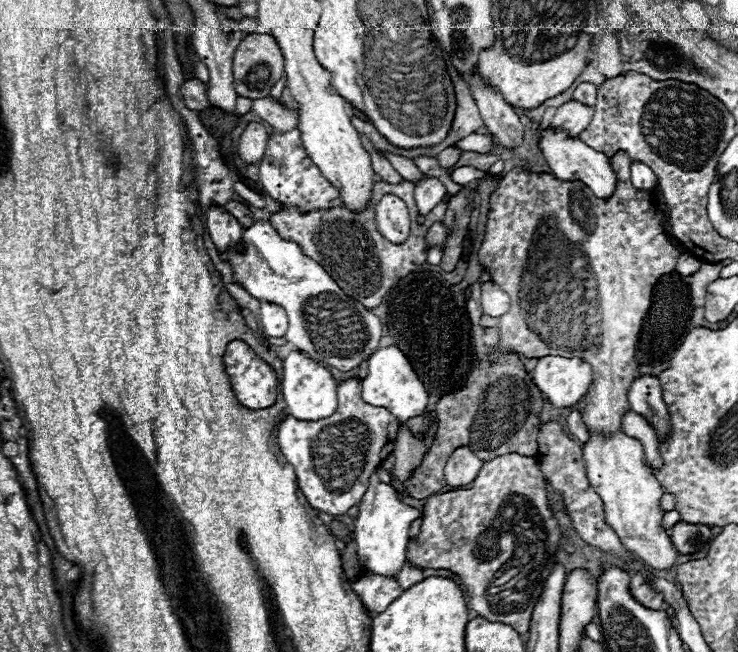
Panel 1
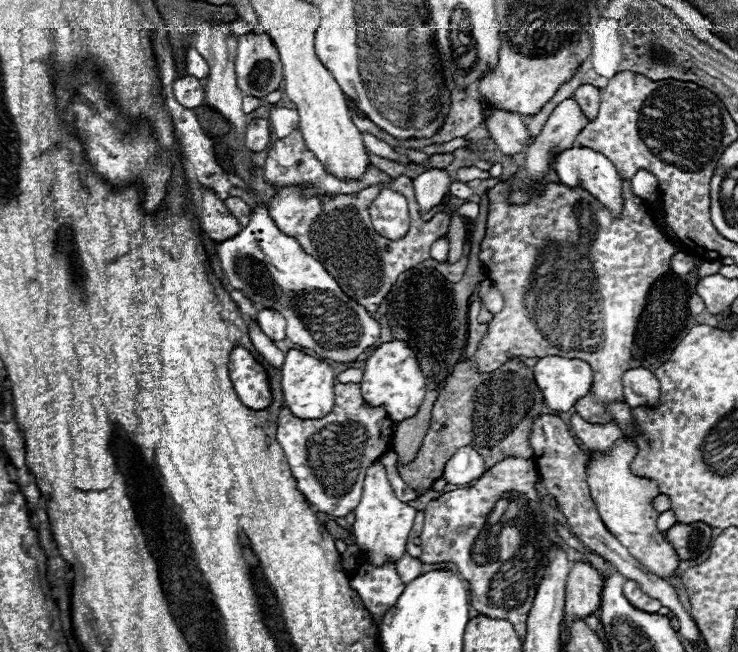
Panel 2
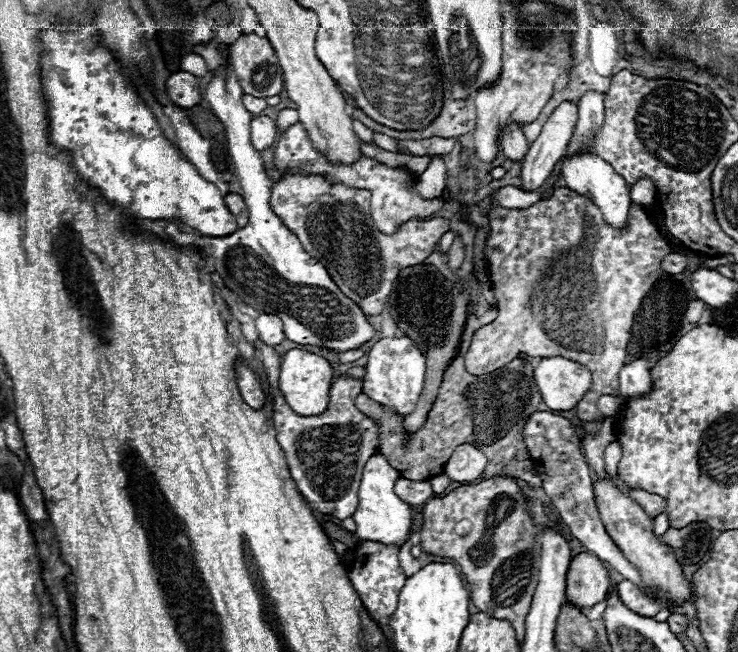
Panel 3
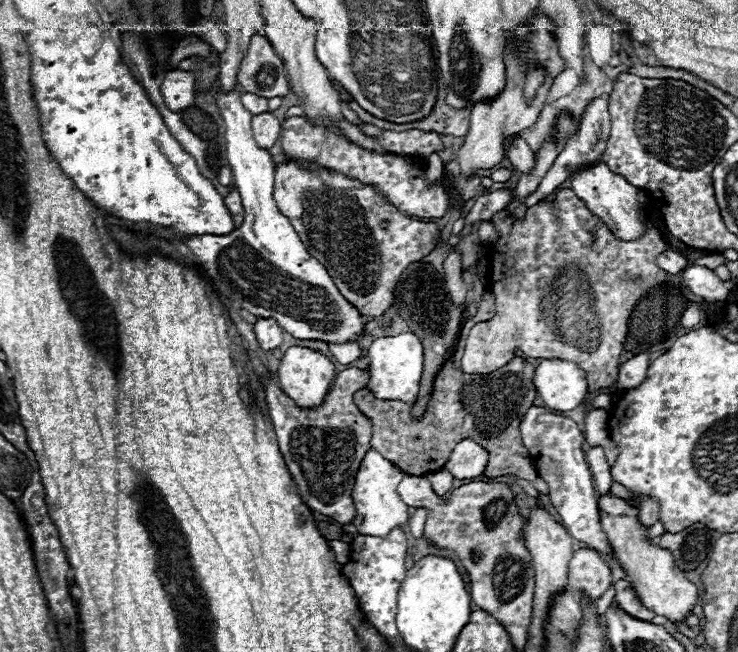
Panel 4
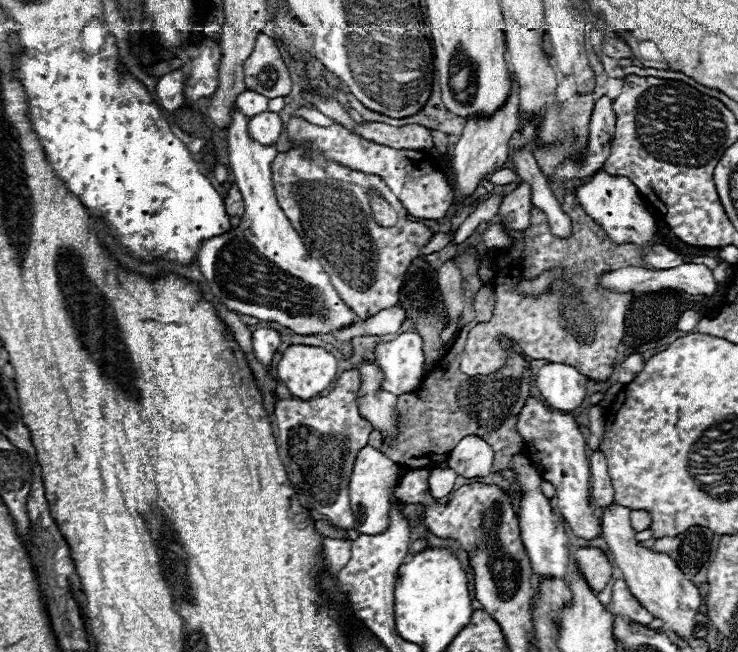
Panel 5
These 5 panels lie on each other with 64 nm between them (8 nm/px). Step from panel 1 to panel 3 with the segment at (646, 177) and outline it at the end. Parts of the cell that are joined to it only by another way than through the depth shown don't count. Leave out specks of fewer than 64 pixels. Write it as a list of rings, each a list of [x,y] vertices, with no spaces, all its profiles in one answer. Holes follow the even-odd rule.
[[[640,178],[636,184],[630,186],[630,192],[632,192],[632,200],[638,202],[638,204],[654,204],[656,202],[656,186],[650,178]]]

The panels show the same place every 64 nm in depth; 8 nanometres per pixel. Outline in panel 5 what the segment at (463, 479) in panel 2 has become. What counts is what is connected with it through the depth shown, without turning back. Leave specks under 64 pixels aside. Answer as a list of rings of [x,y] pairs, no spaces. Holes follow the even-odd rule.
[[[464,436],[450,452],[448,468],[454,470],[458,476],[476,478],[490,474],[492,460],[494,452],[484,440],[480,440],[478,436]]]

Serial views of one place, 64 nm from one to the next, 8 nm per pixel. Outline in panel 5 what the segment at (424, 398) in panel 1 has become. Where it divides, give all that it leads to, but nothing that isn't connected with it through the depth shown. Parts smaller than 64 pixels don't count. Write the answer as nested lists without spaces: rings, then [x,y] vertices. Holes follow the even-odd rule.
[[[404,332],[390,342],[374,348],[374,364],[384,372],[382,390],[402,396],[416,392],[424,370],[422,338],[416,332]]]

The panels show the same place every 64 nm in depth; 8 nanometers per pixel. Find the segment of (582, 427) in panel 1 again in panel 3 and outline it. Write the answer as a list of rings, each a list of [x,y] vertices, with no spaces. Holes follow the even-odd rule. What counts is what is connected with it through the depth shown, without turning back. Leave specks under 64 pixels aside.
[[[606,420],[596,436],[590,436],[588,432],[582,432],[582,448],[588,466],[594,470],[594,476],[604,474],[604,450],[610,442],[616,440],[616,428],[614,420]]]

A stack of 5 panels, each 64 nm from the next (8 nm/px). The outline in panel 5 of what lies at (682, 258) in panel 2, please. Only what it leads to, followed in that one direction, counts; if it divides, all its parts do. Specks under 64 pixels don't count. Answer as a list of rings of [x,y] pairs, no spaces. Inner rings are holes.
[[[654,246],[652,250],[648,250],[646,254],[646,262],[652,268],[660,268],[660,270],[668,270],[668,268],[676,268],[680,264],[684,264],[680,254],[674,254],[670,248],[666,246]]]

